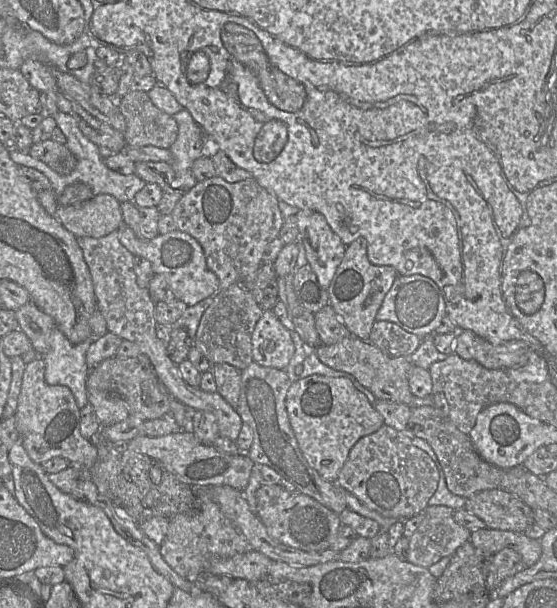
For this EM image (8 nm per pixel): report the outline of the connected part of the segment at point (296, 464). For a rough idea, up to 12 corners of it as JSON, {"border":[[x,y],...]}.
{"border":[[285,369],[241,371],[235,411],[253,432],[246,454],[336,514],[347,509],[299,449]]}

